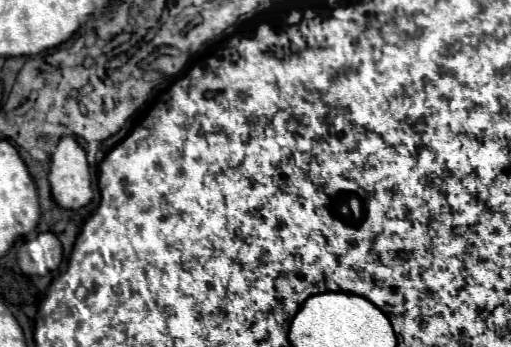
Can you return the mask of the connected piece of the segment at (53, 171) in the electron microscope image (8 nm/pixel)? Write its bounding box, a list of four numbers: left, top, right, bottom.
[48,137,90,209]

